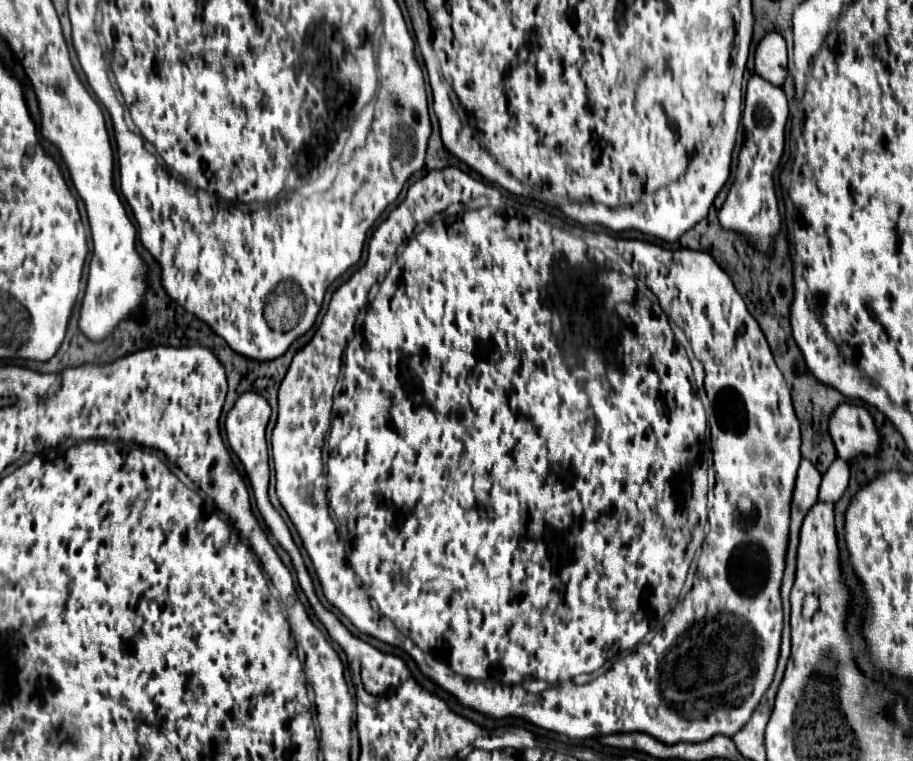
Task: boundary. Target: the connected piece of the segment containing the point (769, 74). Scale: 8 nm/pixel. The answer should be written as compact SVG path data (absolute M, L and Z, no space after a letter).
M767 33L755 51L755 73L783 87L787 77L787 43L779 33Z

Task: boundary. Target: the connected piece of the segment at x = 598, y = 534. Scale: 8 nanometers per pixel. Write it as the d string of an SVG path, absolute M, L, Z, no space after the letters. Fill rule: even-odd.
M450 166L450 167L447 167L447 169L441 169L441 171L429 171L429 173L427 173L427 175L425 175L425 177L423 177L423 179L419 179L419 181L417 181L417 183L415 183L415 185L411 185L411 187L409 187L409 191L407 191L407 195L406 195L406 197L405 197L405 199L404 199L404 201L403 201L403 203L401 203L401 205L399 205L399 207L395 207L395 209L393 209L393 211L391 211L391 213L389 213L389 217L387 217L387 219L385 219L385 221L383 221L383 223L381 223L381 225L379 225L379 227L377 227L377 229L375 229L375 233L373 233L373 237L371 237L371 241L369 241L369 249L367 249L367 251L369 251L369 257L367 257L367 261L365 261L365 265L363 265L363 267L361 267L361 269L357 269L357 271L355 271L355 273L353 273L353 275L355 275L355 277L351 277L351 279L349 279L349 281L345 281L345 283L343 283L343 285L341 285L341 287L343 287L343 291L341 291L341 287L339 287L339 289L337 289L337 291L335 291L335 293L333 293L333 297L331 297L331 303L329 303L329 309L327 309L327 313L325 313L325 317L323 317L323 321L321 321L321 325L319 325L319 327L317 327L317 331L315 331L315 335L313 335L313 339L311 339L311 341L309 341L309 343L307 343L307 345L305 345L305 347L303 347L303 349L301 349L301 351L299 351L299 353L295 353L295 357L293 357L293 361L291 361L291 365L289 365L289 371L287 371L287 375L285 375L285 379L283 379L283 381L281 381L281 387L279 387L279 417L277 417L277 425L275 425L275 429L273 429L273 439L271 439L271 445L273 445L273 461L275 461L275 473L277 473L277 497L279 497L279 501L281 501L281 505L283 505L283 509L285 509L285 511L287 511L287 515L289 515L289 519L291 519L291 521L293 521L293 525L295 525L295 529L297 529L297 533L299 533L299 537L301 537L301 541L303 541L303 547L305 547L305 549L307 549L307 553L309 553L309 557L311 557L311 561L313 561L313 567L315 567L315 573L317 573L317 577L319 577L319 581L321 581L321 587L323 587L323 593L325 593L325 597L327 597L327 601L329 601L329 603L331 603L331 605L335 605L335 607L337 607L337 609L339 609L339 611L341 611L341 613L343 613L343 615L345 615L345 617L347 617L347 619L349 619L349 621L351 621L351 623L353 623L353 625L355 625L355 627L357 627L357 629L359 629L359 631L363 631L363 633L367 633L367 635L371 635L371 637L375 637L375 639L379 639L379 641L385 641L385 643L391 643L391 645L395 645L395 647L401 647L401 649L405 649L405 651L407 651L407 653L409 653L409 655L413 655L413 651L415 651L415 647L417 647L417 645L419 645L419 647L421 647L421 649L423 649L423 651L425 651L425 653L429 653L429 655L433 655L433 657L435 657L435 659L439 659L439 661L445 661L445 663L447 663L447 665L449 665L449 667L451 667L451 669L453 669L453 672L455 672L455 679L449 679L449 681L437 681L437 685L441 685L441 687L443 687L443 689L445 689L445 691L449 691L449 693L453 693L453 695L455 695L455 697L457 697L457 699L459 699L459 701L461 701L461 703L463 703L463 705L465 705L465 707L473 707L473 709L477 709L477 711L481 711L481 713L485 713L485 715L489 715L489 717L495 717L495 719L501 719L501 717L521 717L521 719L527 719L527 721L529 721L529 723L533 723L533 725L537 725L537 727L543 727L543 729L549 729L549 731L557 731L557 733L565 733L565 735L567 735L567 737L573 737L573 739L585 739L585 737L599 737L599 735L609 735L609 733L631 733L631 731L641 731L641 733L649 733L649 735L651 735L651 737L655 737L655 739L659 739L659 741L661 741L661 743L667 743L667 745L675 745L675 743L681 743L681 741L685 741L685 743L701 743L701 741L707 741L707 739L711 739L711 737L713 737L713 735L717 735L717 733L723 733L723 735L729 735L729 737L733 737L733 735L735 735L735 733L737 733L737 731L739 731L739 729L743 729L743 725L745 725L745 723L747 723L747 721L749 721L749 719L751 719L751 715L753 715L753 711L755 711L755 709L753 709L753 701L757 701L757 705L759 705L759 701L761 701L761 697L763 697L763 695L765 695L765 691L767 691L767 689L769 689L769 685L771 685L771 681L773 681L773 675L775 675L775 669L777 669L777 659L779 659L779 645L781 645L781 633L783 633L783 605L781 605L781 579L783 579L783 571L785 571L785 555L787 555L787 537L789 537L789 511L791 511L791 497L793 497L793 489L795 489L795 477L797 477L797 469L799 469L799 463L801 463L801 451L799 451L799 447L801 447L801 423L799 423L799 419L797 419L797 415L795 415L795 411L793 411L793 401L791 401L791 391L789 391L789 387L787 387L787 383L785 383L785 379L783 379L783 375L781 375L781 371L779 371L779 369L777 369L777 365L775 365L775 359L773 359L773 355L771 355L771 349L769 349L769 345L767 345L767 339L765 339L765 335L763 335L763 333L761 333L761 329L759 329L759 325L757 325L757 321L755 321L755 319L753 319L753 315L751 315L751 313L749 313L749 311L747 311L747 307L745 307L745 301L743 301L743 297L741 297L741 295L739 295L739 293L737 293L737 289L735 289L735 285L733 285L733 281L731 281L731 277L729 277L729 275L727 275L727 273L725 273L725 271L723 271L723 269L721 269L721 267L719 267L719 265L717 265L717 263L715 263L715 259L713 259L713 257L711 257L711 255L709 255L709 253L701 253L701 251L695 251L695 250L692 250L692 249L688 249L688 248L680 248L680 249L677 249L677 250L672 250L672 249L668 249L668 248L663 248L663 247L657 247L657 245L649 245L649 243L647 243L647 242L645 242L645 241L642 241L642 240L639 240L639 239L628 239L628 240L627 240L627 239L626 239L626 240L625 240L625 239L619 239L619 238L618 238L618 239L617 239L617 238L616 238L616 237L614 237L614 236L612 236L612 235L610 235L610 234L608 234L608 233L587 233L587 231L586 231L586 230L584 230L584 229L582 229L582 227L580 227L580 226L577 226L577 225L571 225L571 226L564 226L564 227L560 227L560 228L559 228L559 227L551 227L551 225L547 225L547 223L543 223L543 221L539 221L539 219L535 219L535 217L533 217L533 219L529 219L529 217L525 217L525 215L521 215L521 213L517 213L517 211L515 211L515 209L511 209L511 201L507 201L507 199L505 199L505 197L503 197L503 195L501 195L501 193L499 193L499 191L495 191L495 189L493 189L493 187L487 187L487 185L485 185L485 184L484 184L484 183L482 183L482 182L479 182L479 181L476 181L476 180L474 180L474 179L473 179L473 178L472 178L472 177L471 177L471 176L470 176L470 175L468 175L468 174L467 174L467 173L465 173L465 172L463 172L463 171L462 171L462 170L460 170L460 169L459 169L459 168L458 168L458 167L456 167L456 166ZM431 217L435 217L435 221L433 221L433 223L429 223L429 225L427 225L427 227L425 227L425 229L423 229L423 231L421 231L421 233L417 233L417 235L415 235L415 237L413 237L413 233L415 233L415 227L417 227L417 225L419 225L419 223L425 223L425 221L429 221L429 219L431 219ZM403 243L407 243L407 247L405 247L405 251L403 251L403 253L399 253L399 255L397 255L397 249L399 249L399 247L401 247L401 245L403 245ZM379 275L385 275L385 281L383 281L383 283L381 283L381 287L379 287L379 293L377 293L377 297L375 297L375 299L373 299L373 301L371 301L371 303L369 303L369 291L371 291L371 287L373 287L373 285L375 285L375 283L377 283L377 281L379 281ZM367 305L369 305L369 309L367 309L367 315L365 315L365 321L363 321L363 327L361 327L361 329L359 329L359 331L357 331L357 333L355 333L355 319L357 319L357 315L359 315L359 311L361 311L361 309L365 309L365 307L367 307ZM343 351L345 351L345 367L343 367L343 389L341 389L341 393L339 393L339 397L337 397L337 399L335 399L335 401L333 401L333 411L331 411L331 397L333 397L333 389L335 389L335 383L337 383L337 377L339 377L339 371L341 371L341 357L343 357ZM329 427L331 427L331 433L329 433L329 437L328 437L328 440L327 440L327 442L328 442L328 448L329 448L329 461L327 461L327 477L326 477L326 473L323 473L323 463L321 463L321 447L323 447L323 439L325 439L325 435L327 435L327 431L329 431ZM743 495L745 495L745 497L749 497L749 499L751 499L751 503L753 503L753 505L755 505L755 517L751 517L751 521L743 521L743 517L739 517L739 499L741 499L741 497L743 497ZM328 500L329 500L329 507L330 507L330 508L331 508L331 510L332 510L332 511L333 511L333 512L335 512L335 516L336 516L336 517L337 517L337 519L338 519L338 523L337 523L337 530L338 530L338 532L339 532L339 535L340 535L340 539L341 539L341 540L343 540L343 541L344 541L344 542L345 542L345 543L347 543L347 545L351 545L351 553L347 553L347 555L349 555L349 563L351 563L351 565L349 565L349 563L347 563L347 555L345 555L345 553L343 553L343 545L341 545L341 541L339 541L339 535L337 535L337 533L335 533L335 524L334 524L334 522L333 522L333 521L332 521L332 519L331 519L331 517L330 517L330 516L329 516L329 512L328 512ZM701 527L703 527L703 528L704 528L704 532L705 532L705 535L706 535L706 534L707 534L707 537L705 537L705 541L703 541L703 553L702 553L702 546L701 546L701 547L700 547L700 548L699 548L699 550L698 550L698 551L697 551L697 552L696 552L696 553L695 553L695 549L697 549L697 547L695 547L695 545L693 545L693 535L695 535L695 531L697 531L697 529L701 529ZM677 583L685 583L685 585L684 585L684 587L683 587L683 589L682 589L682 591L681 591L681 589L677 589ZM369 597L371 597L371 599L373 599L373 601L375 601L375 603L377 603L377 607L379 607L379 611L381 611L381 613L383 613L383 615L385 615L385 617L389 617L389 619L391 619L391 621L393 621L393 625L395 625L395 627L397 627L397 629L399 629L399 631L401 631L401 633L403 633L403 635L407 635L407 637L409 637L409 639L413 639L413 641L415 641L415 643L417 643L417 645L415 645L415 643L413 643L413 641L399 641L399 639L401 639L401 633L399 633L399 631L397 631L397 629L395 629L395 627L393 627L393 625L389 625L389 629L387 629L387 623L383 623L383 617L381 617L381 615L379 615L379 613L377 613L377 611L375 611L375 609L373 609L373 605L371 605L371 599L369 599ZM718 613L735 613L735 617L719 617L719 621L723 621L723 625L719 625L719 637L723 637L723 641L727 641L727 649L723 649L723 661L731 661L731 665L735 665L735 673L743 673L743 677L747 677L747 681L745 681L745 689L743 689L743 693L741 693L741 695L739 695L739 699L737 699L737 701L735 701L735 707L731 707L731 709L725 709L725 707L721 707L721 709L717 709L717 711L713 711L713 713L711 713L711 715L709 715L709 717L701 717L701 719L693 719L693 721L691 721L691 719L685 719L685 717L683 717L683 715L681 715L681 713L677 713L677 711L675 711L675 709L673 709L673 707L671 707L671 705L667 705L667 703L665 703L665 699L663 699L663 693L661 693L661 689L669 689L669 683L673 683L673 673L671 673L671 669L663 669L663 665L671 665L671 661L667 661L667 653L669 653L669 651L671 651L671 653L687 653L687 649L679 649L679 643L677 643L677 640L678 640L678 639L679 639L679 641L683 641L683 637L691 637L691 635L683 635L683 634L684 634L684 632L687 632L687 631L688 631L688 630L689 630L689 629L690 629L690 627L691 627L691 626L692 626L692 625L693 625L693 624L694 624L694 623L696 623L696 622L699 622L699 621L701 621L701 619L705 619L705 618L706 618L706 617L707 617L707 616L708 616L708 617L711 617L711 616L712 616L712 617L714 617L714 616L715 616L715 615L717 615L717 614L718 614ZM651 628L654 628L654 629L655 629L655 631L656 631L656 635L655 635L655 636L654 636L654 638L653 638L653 640L649 640L649 639L648 639L648 640L647 640L647 639L646 639L646 636L645 636L645 635L647 635L647 633L649 633L649 631L650 631L650 629L651 629ZM607 659L609 659L609 661L611 661L611 663L613 663L613 659L617 659L617 661L615 661L615 663L613 663L613 667L611 667L611 669L607 669L607 671L605 671L605 673L603 673L603 675L601 675L601 677L599 677L599 679L595 679L595 681L591 681L591 683L583 683L583 685L577 685L577 683L573 683L573 681L571 681L571 679L573 679L573 677L575 677L575 675L581 675L581 673L591 673L591 671L595 671L595 669L599 669L599 667L601 667L601 665L603 665L603 663L605 663L605 661L607 661ZM527 679L537 679L537 681L545 681L545 683L549 683L549 685L551 685L551 687L547 687L547 689L545 689L545 691L541 691L541 693L531 693L531 691L527 691L527 689L523 689L523 687L521 687L521 683L523 683L523 681L527 681Z

